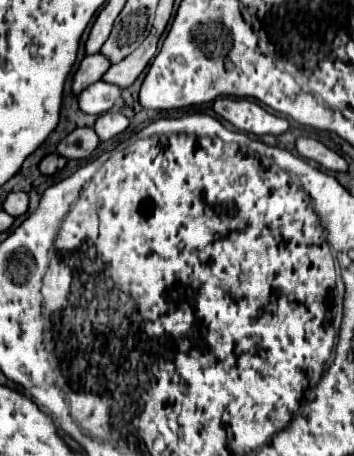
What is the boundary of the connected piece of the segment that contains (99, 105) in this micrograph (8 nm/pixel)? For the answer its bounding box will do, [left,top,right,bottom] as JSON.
[79,81,121,115]

